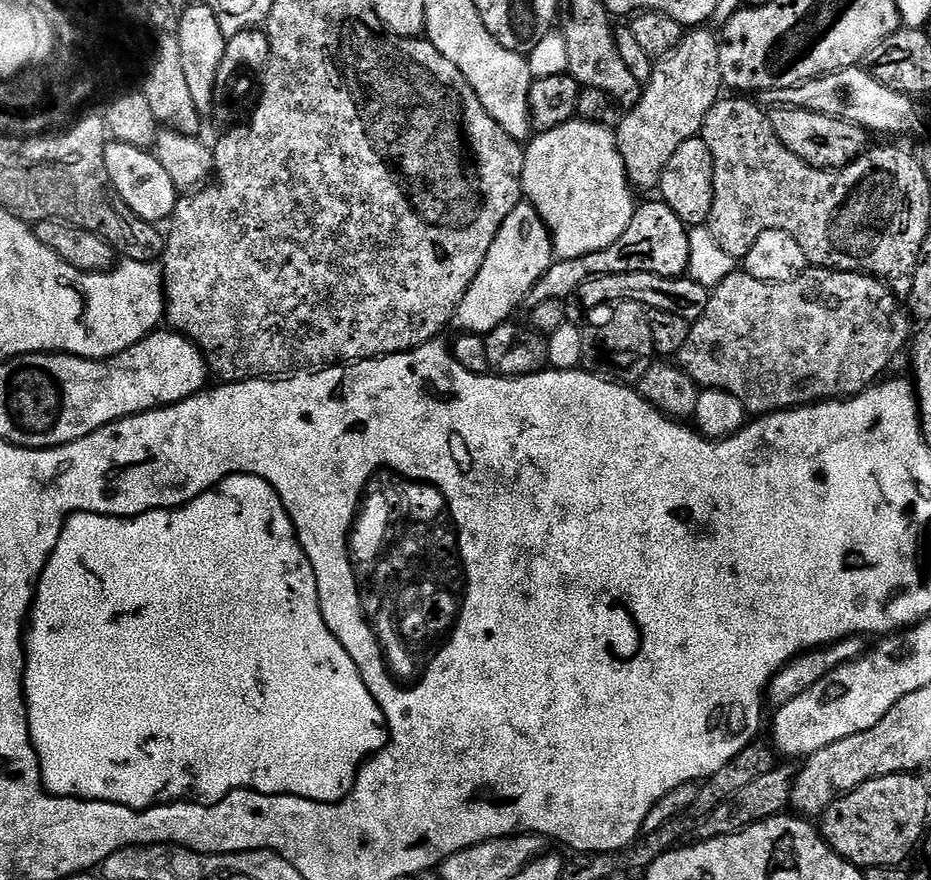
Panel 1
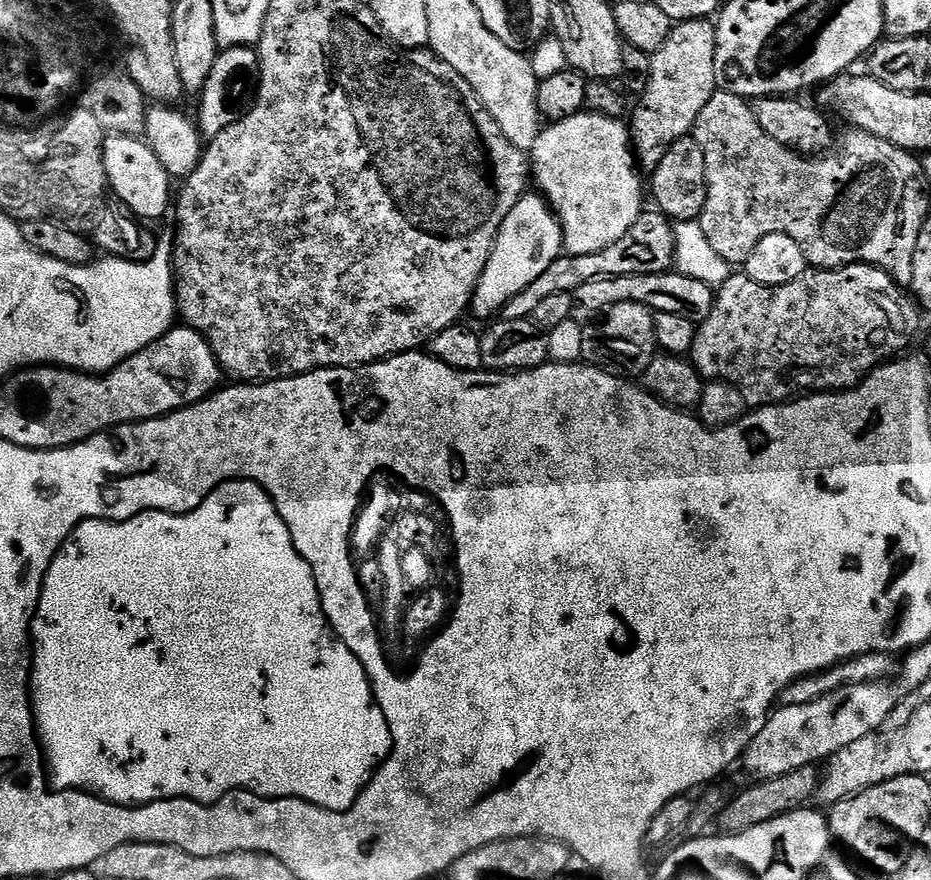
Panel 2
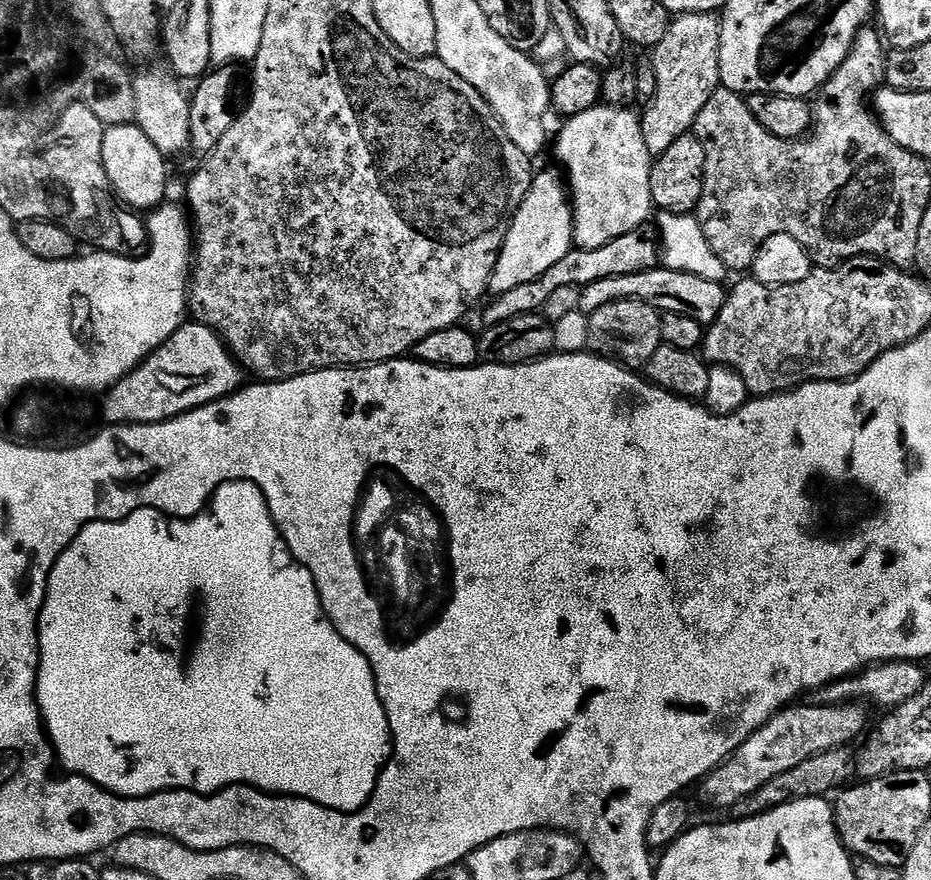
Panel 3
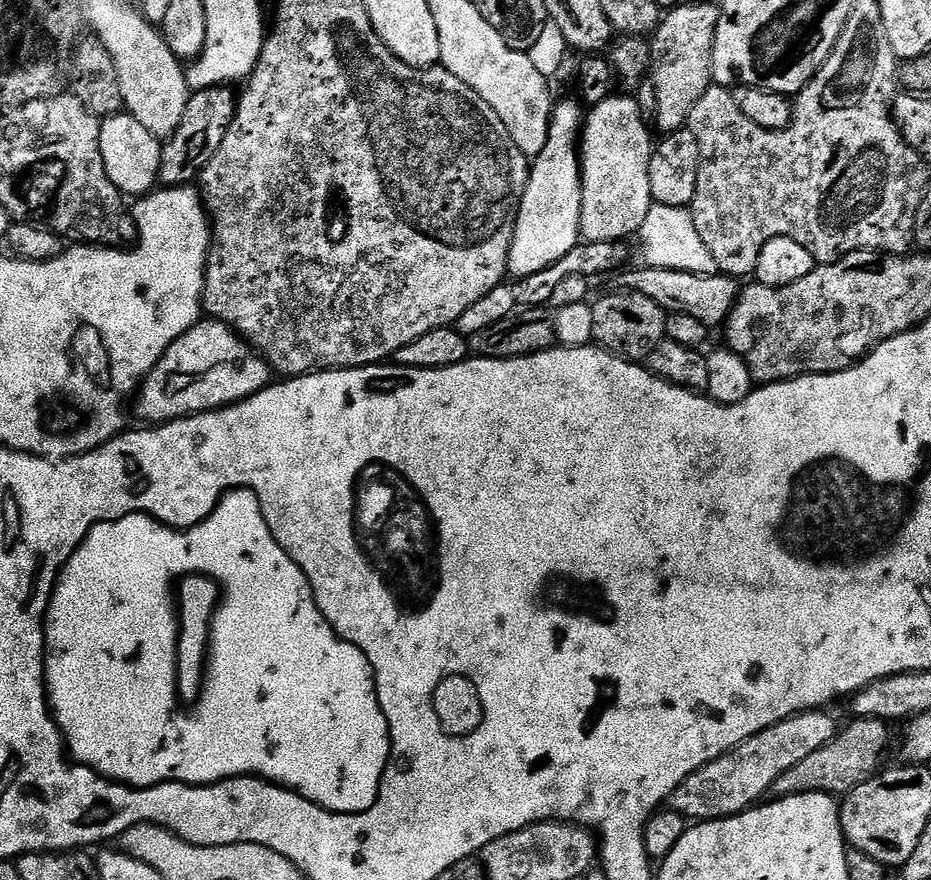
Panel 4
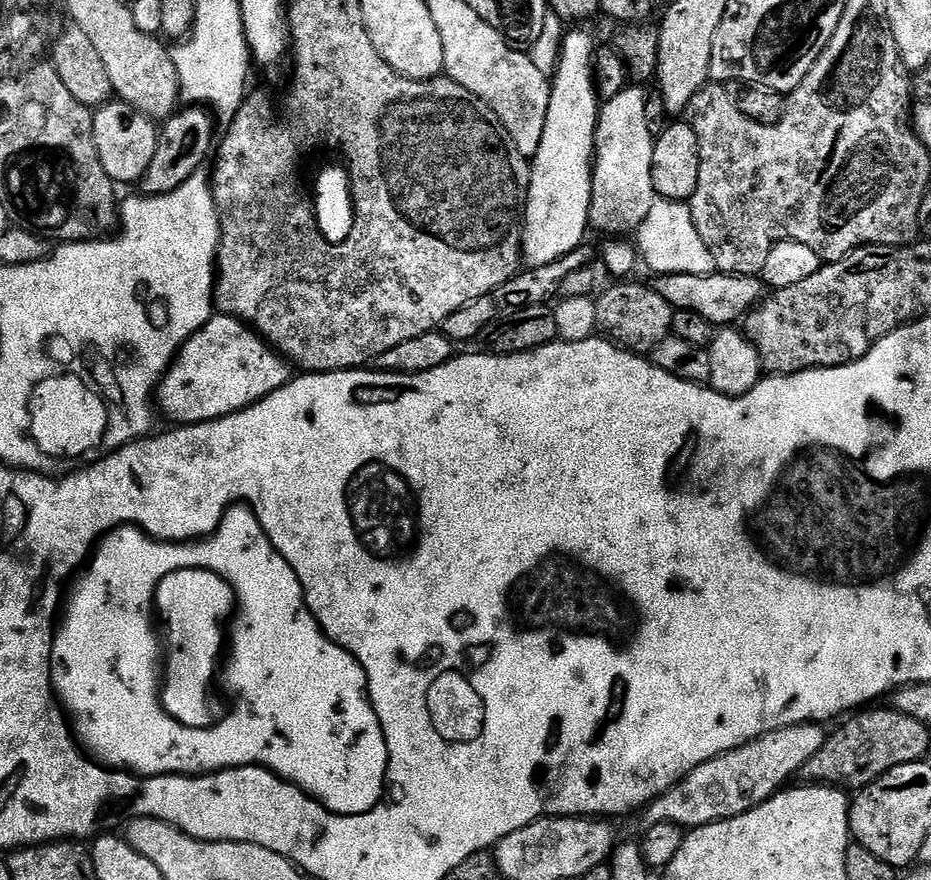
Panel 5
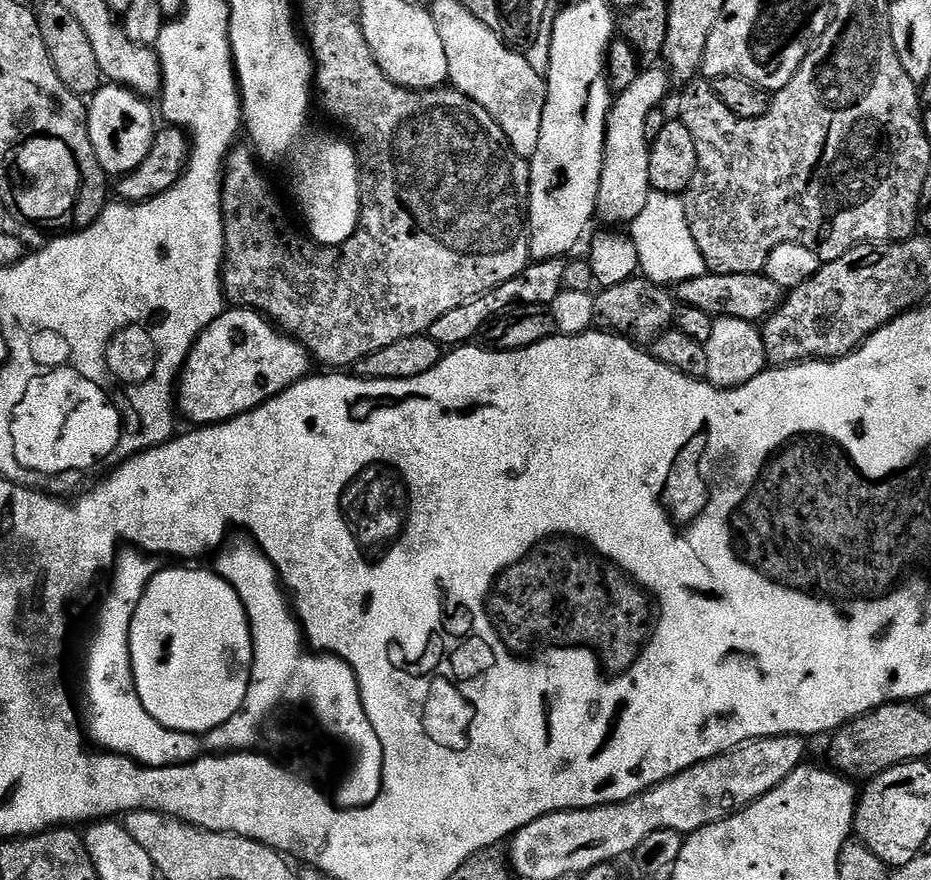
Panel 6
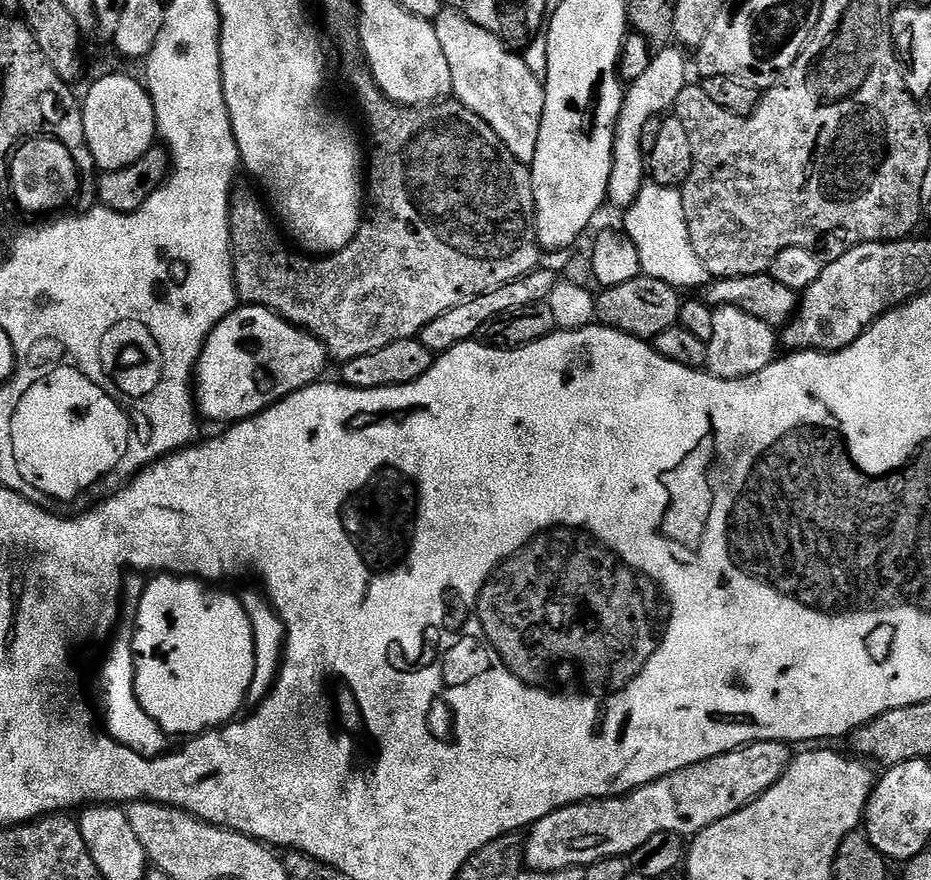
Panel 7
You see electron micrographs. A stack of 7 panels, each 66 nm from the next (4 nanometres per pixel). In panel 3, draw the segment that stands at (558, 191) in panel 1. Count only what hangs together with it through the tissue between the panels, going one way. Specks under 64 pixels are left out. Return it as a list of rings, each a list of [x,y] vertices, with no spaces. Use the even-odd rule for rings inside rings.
[[[597,106],[586,114],[567,117],[564,129],[556,140],[556,156],[568,171],[566,188],[572,205],[572,235],[577,248],[597,248],[622,238],[622,234],[643,229],[648,215],[654,212],[650,194],[650,174],[654,157],[648,152],[646,138],[642,138],[640,116],[632,108]]]

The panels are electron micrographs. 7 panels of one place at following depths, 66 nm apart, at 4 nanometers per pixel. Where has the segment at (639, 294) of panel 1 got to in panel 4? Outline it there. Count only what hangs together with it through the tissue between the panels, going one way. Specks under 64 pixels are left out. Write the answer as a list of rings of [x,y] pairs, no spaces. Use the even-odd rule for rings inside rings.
[[[641,266],[633,272],[625,271],[621,278],[619,287],[625,292],[637,292],[646,294],[646,298],[658,302],[665,313],[685,312],[690,318],[698,318],[698,322],[709,326],[723,325],[732,308],[736,305],[736,299],[740,297],[742,284],[739,279],[723,274],[715,276],[699,276],[693,272],[682,270],[670,270],[669,268],[649,268]]]

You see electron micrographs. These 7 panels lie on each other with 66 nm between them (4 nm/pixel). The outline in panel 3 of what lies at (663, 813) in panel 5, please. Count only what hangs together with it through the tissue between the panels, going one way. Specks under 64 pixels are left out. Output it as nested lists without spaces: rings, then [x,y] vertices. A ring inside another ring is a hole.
[[[813,703],[812,708],[796,707],[800,706],[789,706],[784,711],[777,712],[770,722],[766,722],[754,735],[746,738],[746,742],[738,746],[734,755],[722,761],[720,767],[699,781],[700,800],[706,807],[732,809],[742,798],[754,794],[758,786],[766,786],[770,778],[778,778],[778,774],[794,770],[794,766],[806,762],[806,758],[814,758],[814,754],[851,745],[851,740],[860,731],[865,731],[864,723],[868,720],[859,703]]]

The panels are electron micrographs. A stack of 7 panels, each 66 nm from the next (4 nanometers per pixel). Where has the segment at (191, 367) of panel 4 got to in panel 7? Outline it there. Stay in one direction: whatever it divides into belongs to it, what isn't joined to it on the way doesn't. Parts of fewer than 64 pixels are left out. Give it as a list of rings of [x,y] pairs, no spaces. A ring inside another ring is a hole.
[[[257,304],[238,306],[218,326],[212,328],[212,333],[206,338],[204,348],[196,363],[194,373],[194,399],[201,417],[217,420],[220,426],[231,426],[265,412],[279,400],[285,400],[292,392],[317,383],[324,372],[324,363],[329,363],[327,348],[321,344],[317,336],[312,336],[297,328],[288,320],[281,318],[277,312],[263,308]]]

